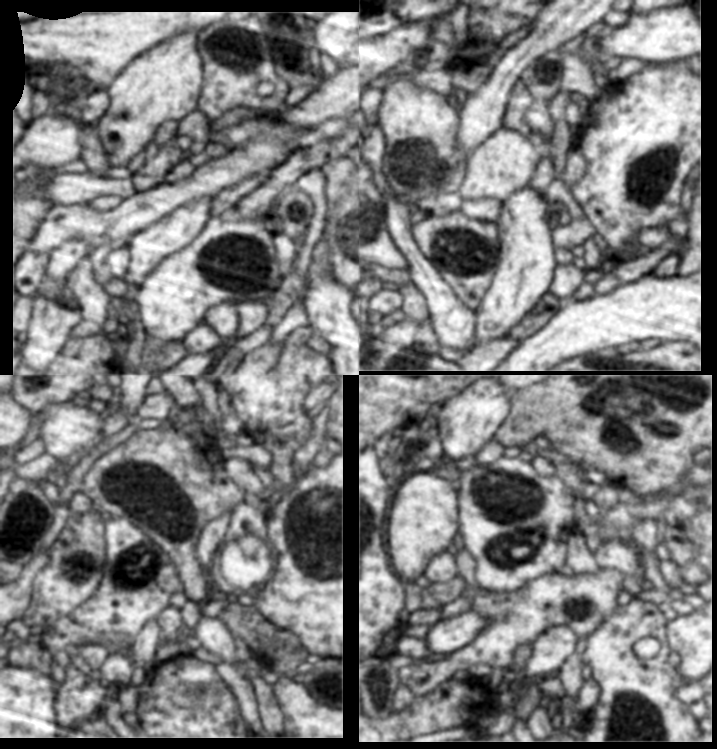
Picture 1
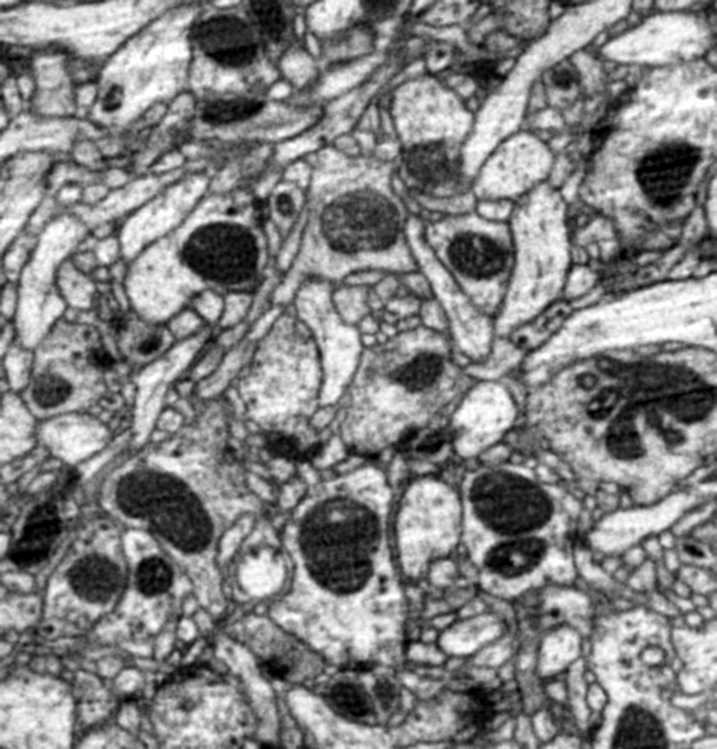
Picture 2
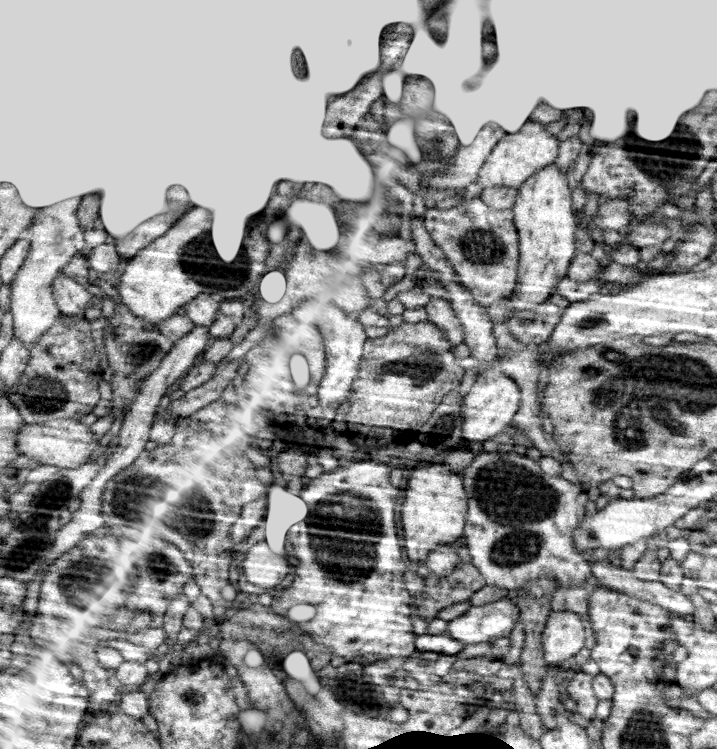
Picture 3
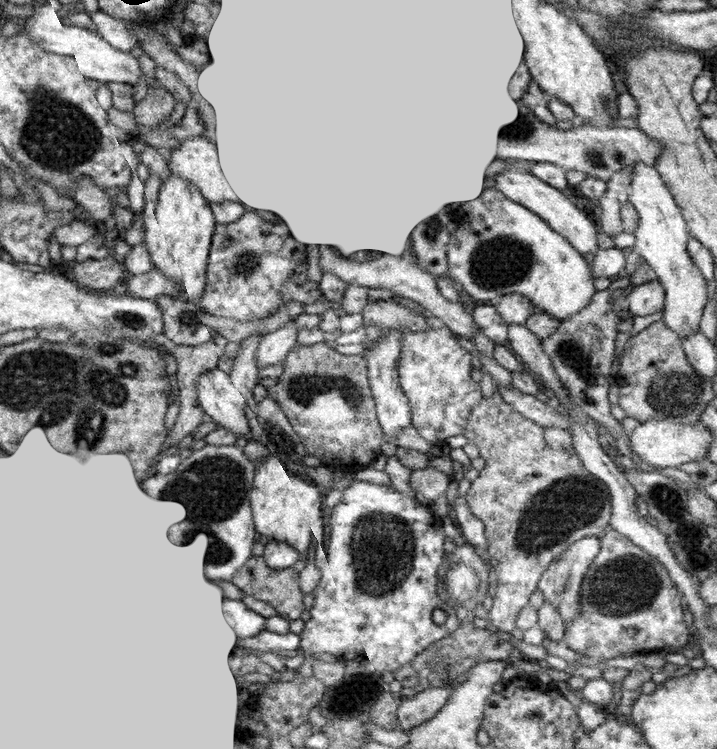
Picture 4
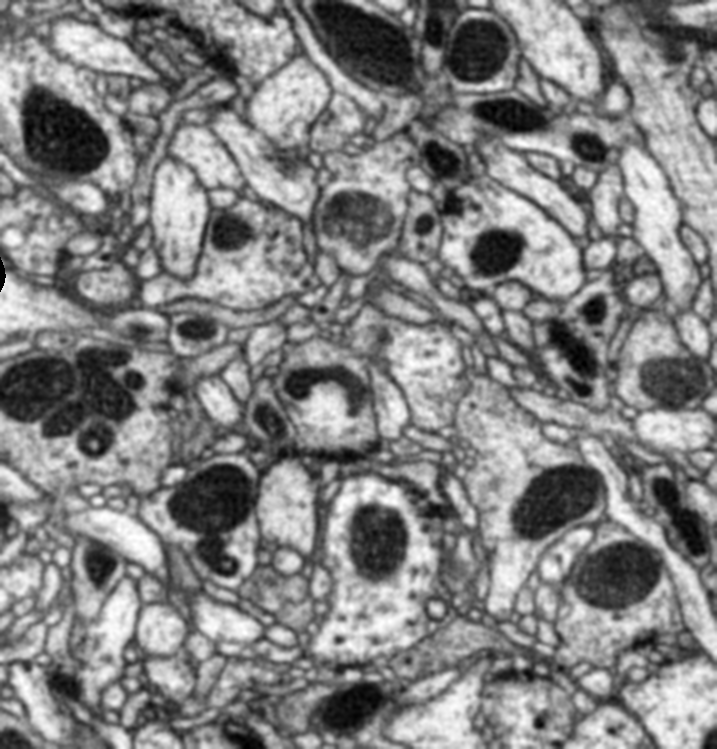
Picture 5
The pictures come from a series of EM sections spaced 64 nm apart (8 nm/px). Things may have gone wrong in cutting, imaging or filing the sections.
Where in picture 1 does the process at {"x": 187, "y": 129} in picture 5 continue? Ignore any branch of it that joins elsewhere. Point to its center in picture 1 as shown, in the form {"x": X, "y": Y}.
{"x": 504, "y": 165}

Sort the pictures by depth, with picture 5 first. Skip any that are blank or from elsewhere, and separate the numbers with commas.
5, 4, 3, 2, 1

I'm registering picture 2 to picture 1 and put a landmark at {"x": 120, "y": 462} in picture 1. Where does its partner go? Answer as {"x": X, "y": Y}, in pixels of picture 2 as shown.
{"x": 136, "y": 474}

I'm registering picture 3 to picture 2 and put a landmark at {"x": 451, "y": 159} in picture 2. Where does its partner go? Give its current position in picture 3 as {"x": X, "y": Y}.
{"x": 456, "y": 151}

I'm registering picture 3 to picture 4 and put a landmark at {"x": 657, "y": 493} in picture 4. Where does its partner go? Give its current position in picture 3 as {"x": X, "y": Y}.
{"x": 59, "y": 491}

